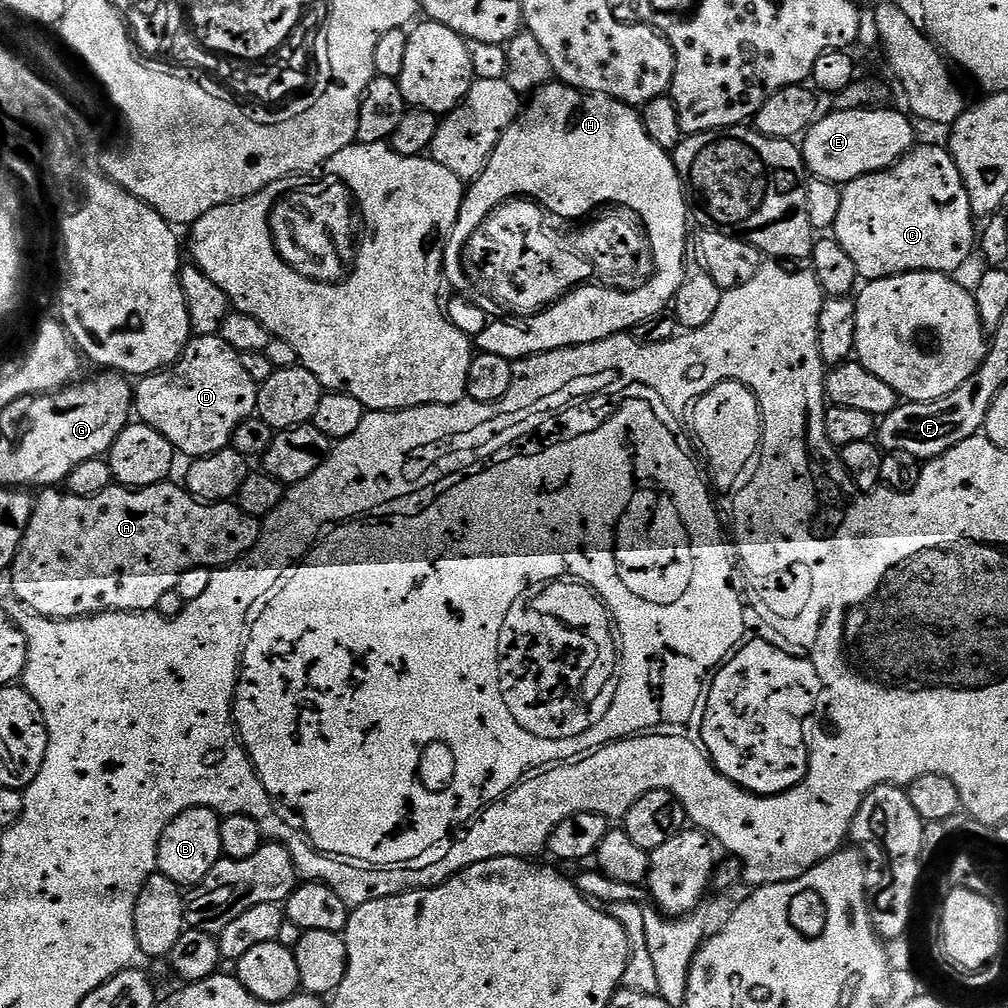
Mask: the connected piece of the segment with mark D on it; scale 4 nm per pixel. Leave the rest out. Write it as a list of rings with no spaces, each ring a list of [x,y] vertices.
[[[219,334],[193,335],[176,363],[160,372],[152,372],[135,385],[134,412],[139,423],[149,424],[154,430],[158,430],[158,434],[166,437],[177,453],[184,455],[185,452],[188,458],[212,456],[229,447],[234,430],[257,415],[257,391],[254,378],[250,378],[250,374],[246,374],[246,369],[242,367],[240,353],[234,351]]]

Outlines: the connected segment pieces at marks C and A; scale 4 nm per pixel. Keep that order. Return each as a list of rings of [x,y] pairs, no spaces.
[[[913,147],[893,168],[852,180],[840,188],[840,193],[842,207],[838,210],[834,238],[840,243],[842,250],[850,254],[856,267],[856,275],[861,281],[901,276],[904,272],[951,274],[977,247],[978,224],[972,214],[962,174],[958,174],[958,166],[947,147]]]
[[[165,482],[135,490],[123,486],[113,486],[102,490],[102,494],[97,496],[76,496],[60,486],[49,486],[43,489],[35,497],[30,514],[30,526],[26,526],[22,546],[18,546],[18,554],[10,569],[12,592],[16,595],[13,597],[36,615],[48,616],[51,620],[77,620],[79,616],[96,616],[100,612],[150,612],[158,606],[162,594],[176,590],[176,580],[182,574],[186,574],[186,570],[224,568],[228,564],[241,560],[260,541],[261,521],[257,517],[246,514],[235,502],[205,504],[203,500],[198,500],[190,495],[187,487],[180,485],[179,488],[178,485],[172,483]]]

